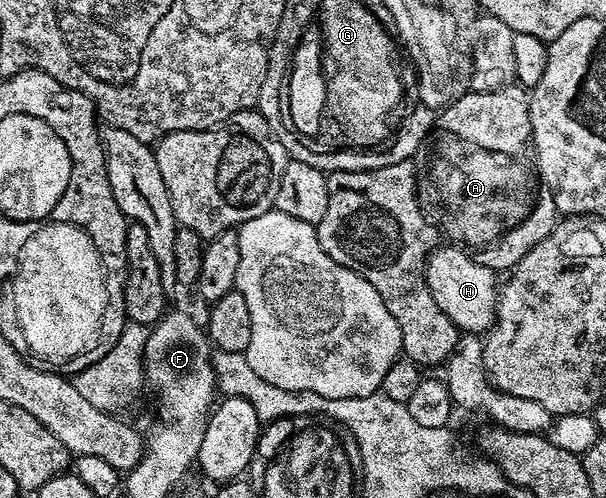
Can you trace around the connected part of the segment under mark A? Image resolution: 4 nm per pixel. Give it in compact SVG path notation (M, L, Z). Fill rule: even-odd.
M445 131L436 133L424 149L426 166L416 173L418 205L431 226L441 236L451 237L451 242L462 247L491 245L530 213L536 196L535 178L532 173L530 178L519 158L468 145Z

